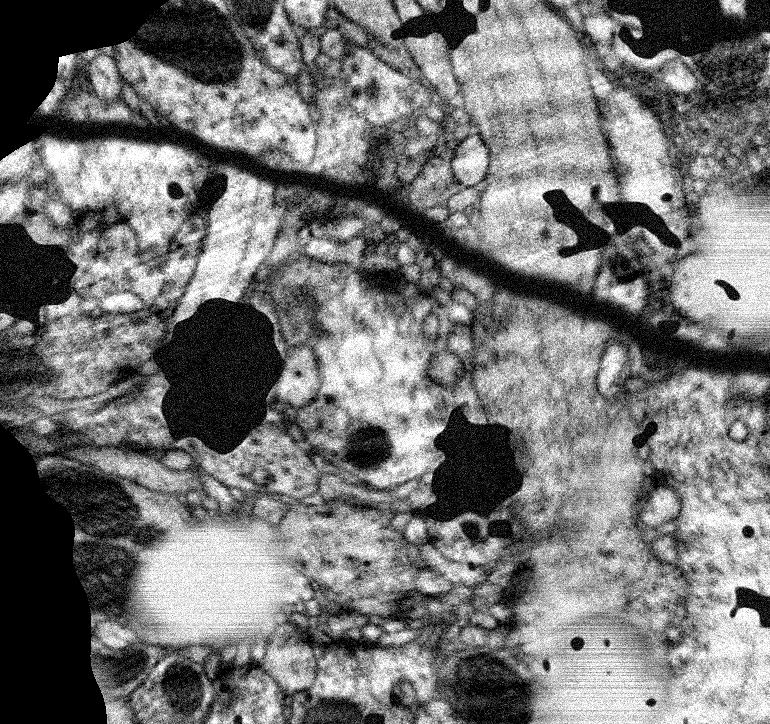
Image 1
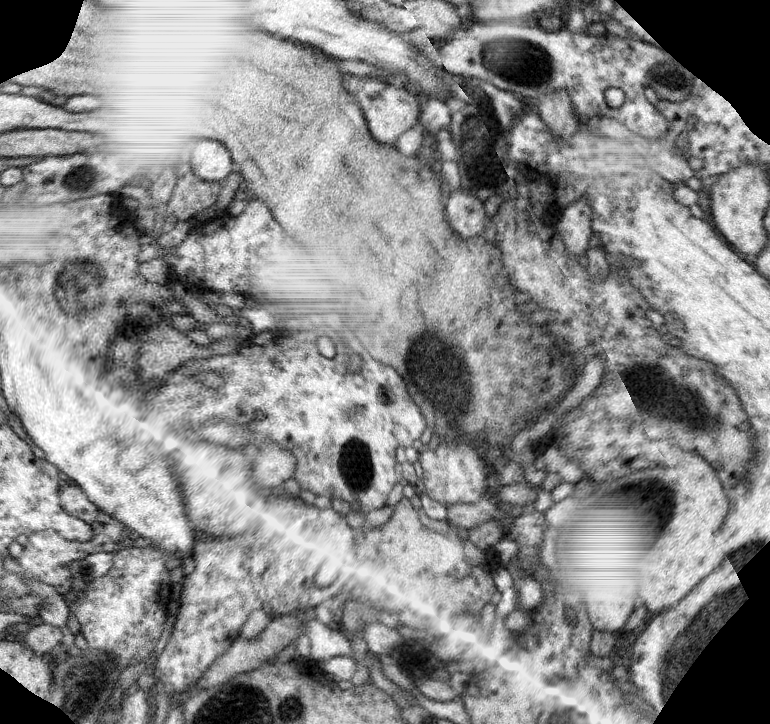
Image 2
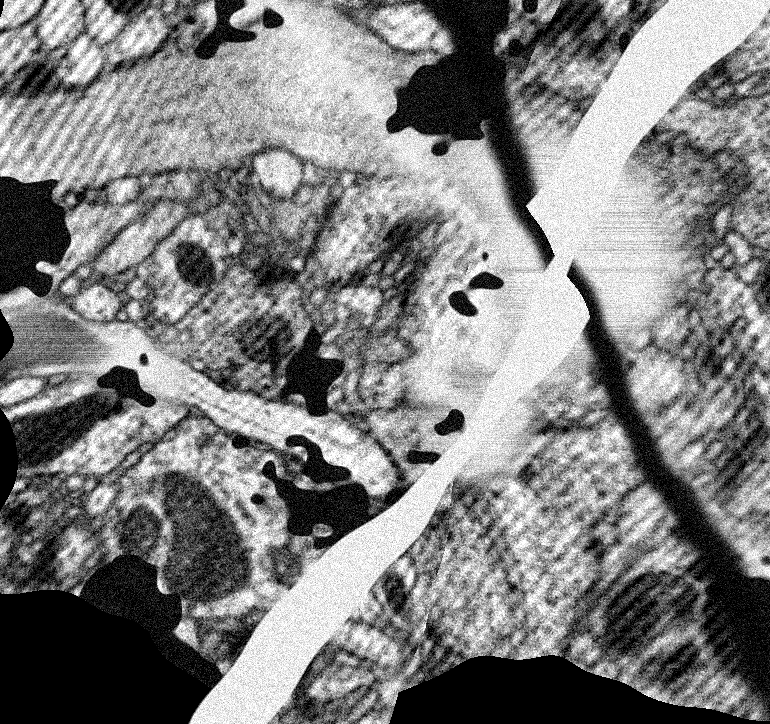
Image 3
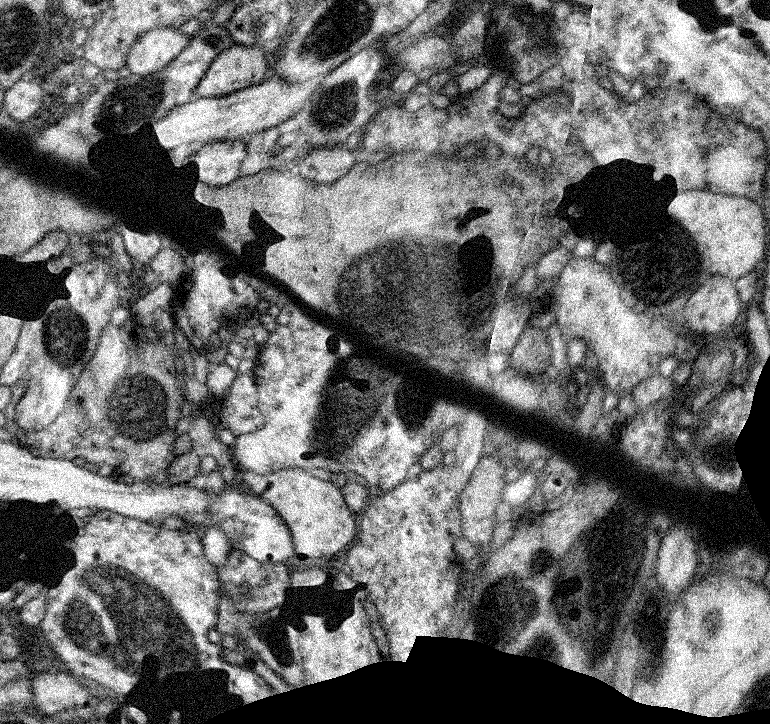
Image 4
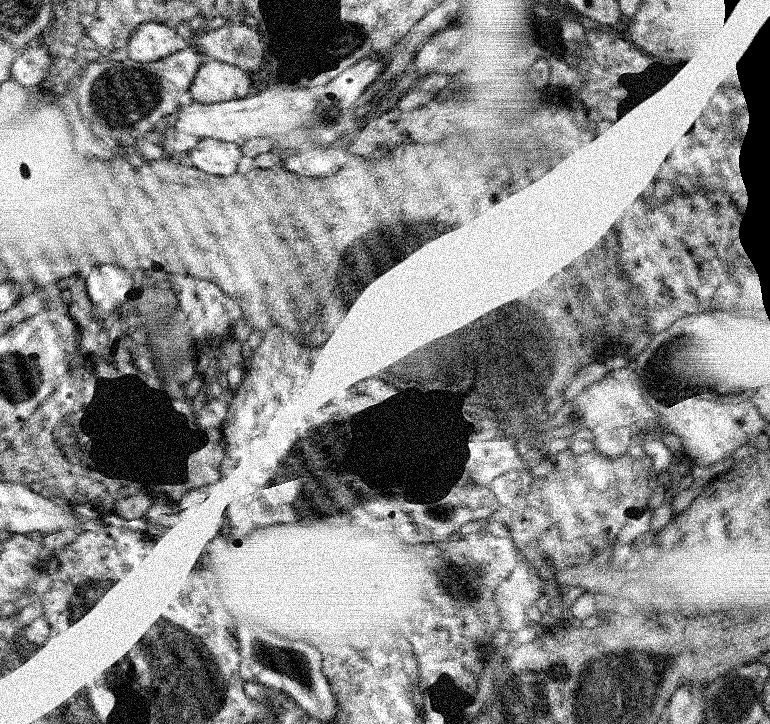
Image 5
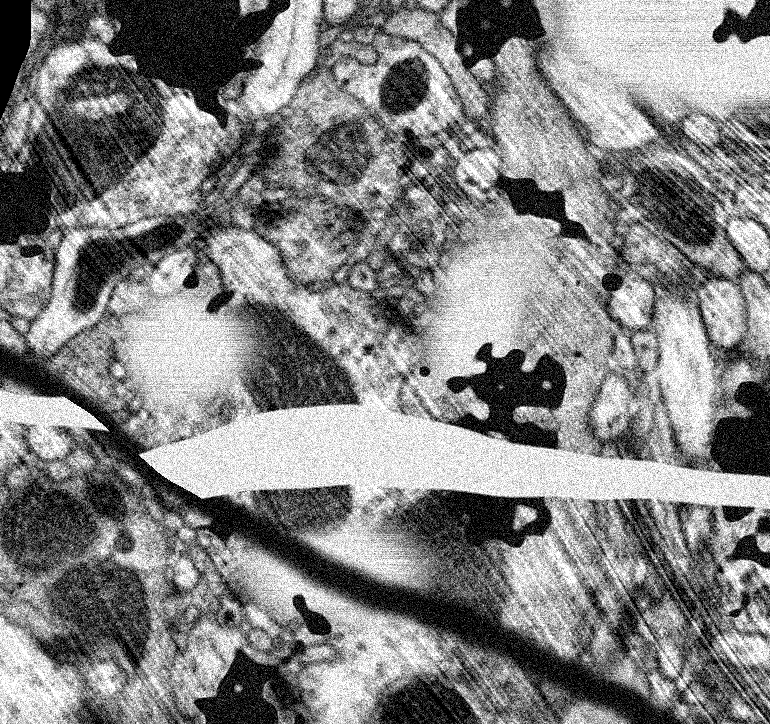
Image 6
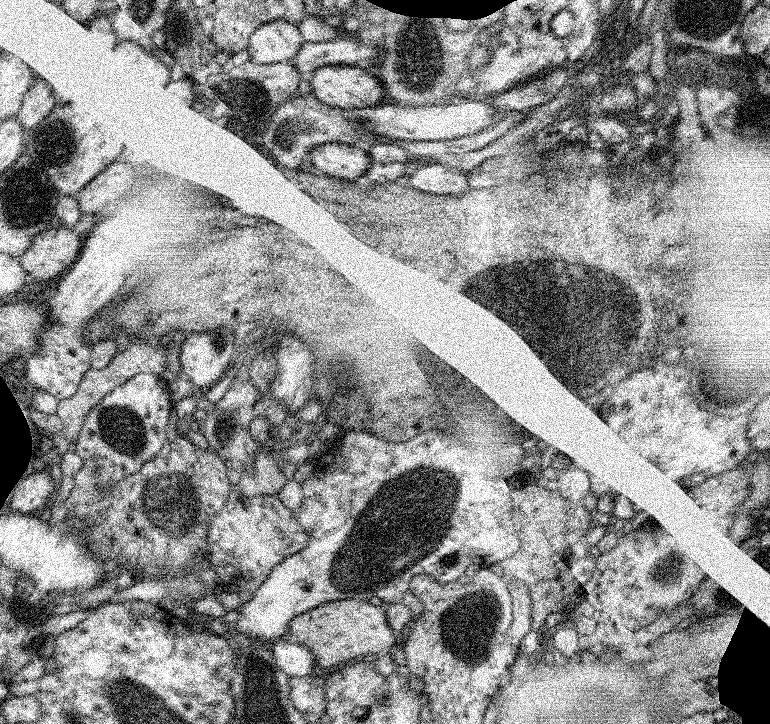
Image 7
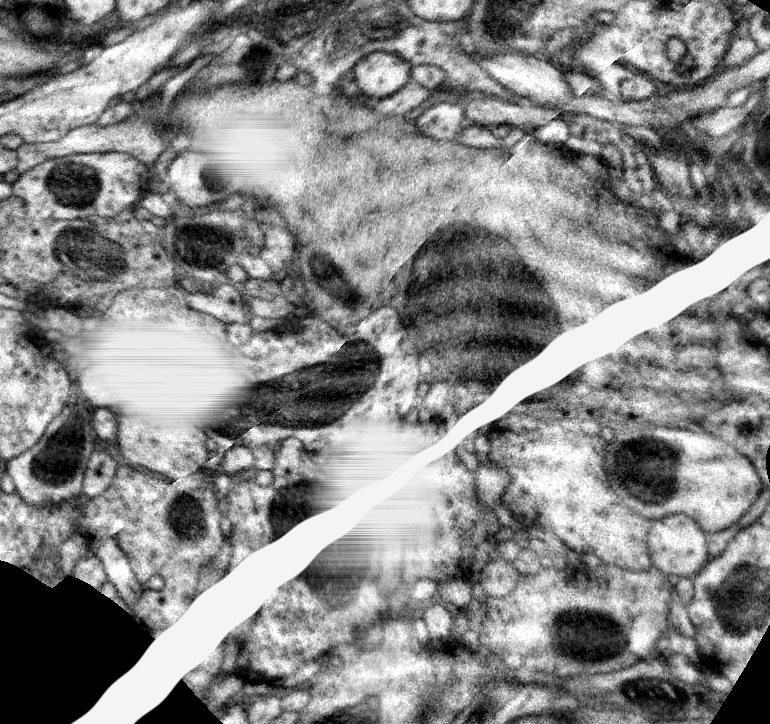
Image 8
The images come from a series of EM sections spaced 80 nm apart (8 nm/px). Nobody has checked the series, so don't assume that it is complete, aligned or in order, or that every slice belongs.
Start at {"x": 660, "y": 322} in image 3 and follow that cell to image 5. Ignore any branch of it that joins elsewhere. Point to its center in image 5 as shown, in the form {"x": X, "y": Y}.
{"x": 615, "y": 441}

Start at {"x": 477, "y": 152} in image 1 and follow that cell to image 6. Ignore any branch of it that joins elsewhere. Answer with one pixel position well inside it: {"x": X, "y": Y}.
{"x": 476, "y": 173}

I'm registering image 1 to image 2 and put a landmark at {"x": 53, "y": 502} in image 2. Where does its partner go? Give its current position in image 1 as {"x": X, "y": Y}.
{"x": 172, "y": 223}

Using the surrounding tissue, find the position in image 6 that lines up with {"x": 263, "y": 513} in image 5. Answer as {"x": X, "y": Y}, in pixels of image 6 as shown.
{"x": 245, "y": 277}

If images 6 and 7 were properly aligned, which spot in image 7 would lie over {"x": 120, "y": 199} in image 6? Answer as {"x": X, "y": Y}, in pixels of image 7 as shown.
{"x": 201, "y": 711}

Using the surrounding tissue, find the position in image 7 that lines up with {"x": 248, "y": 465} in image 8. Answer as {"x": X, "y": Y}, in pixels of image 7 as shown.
{"x": 408, "y": 619}

